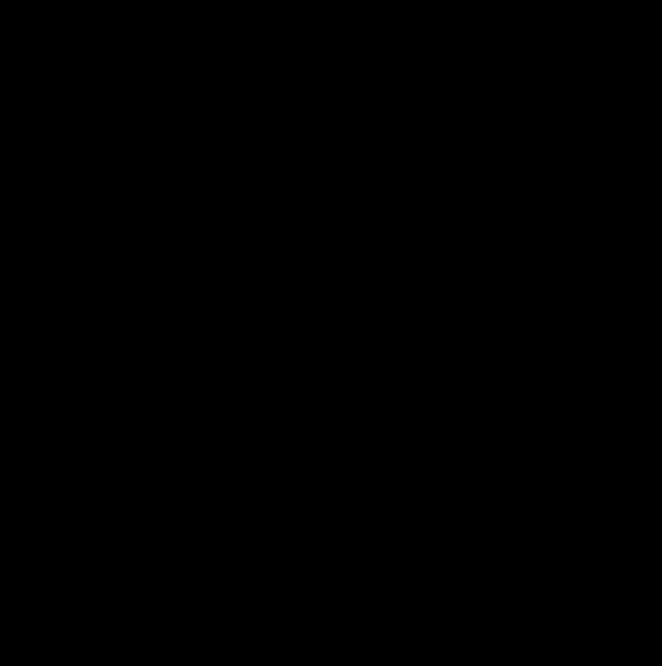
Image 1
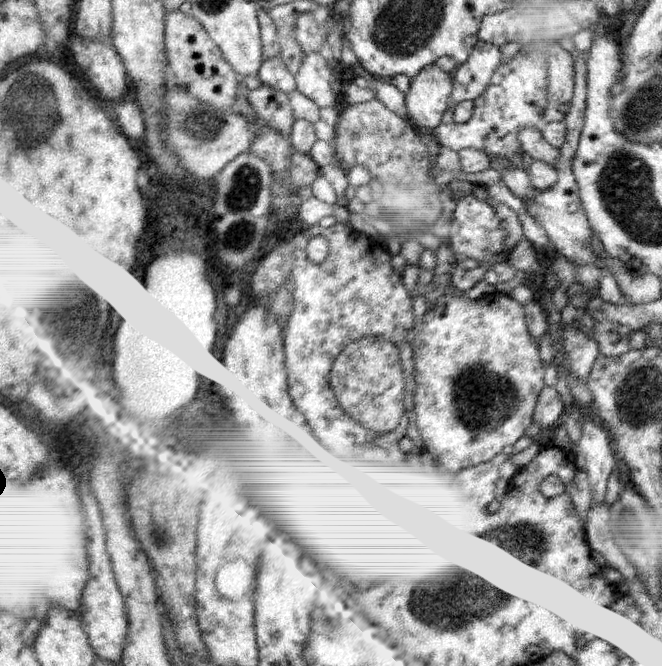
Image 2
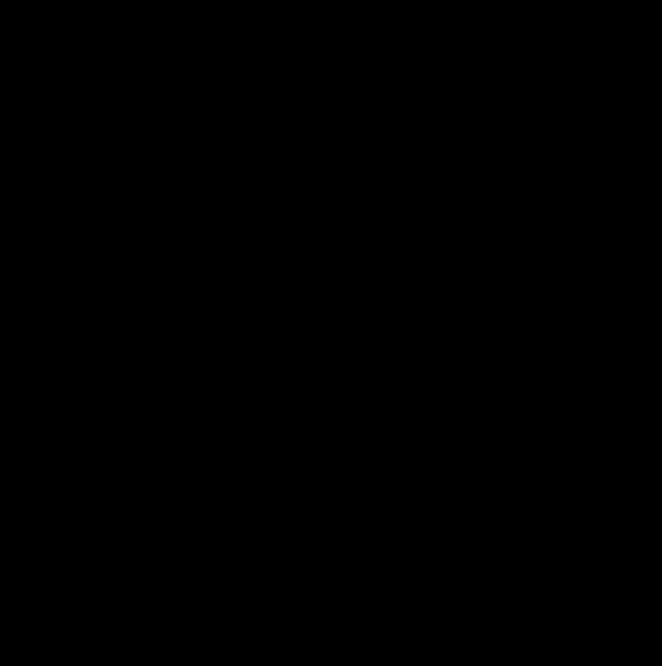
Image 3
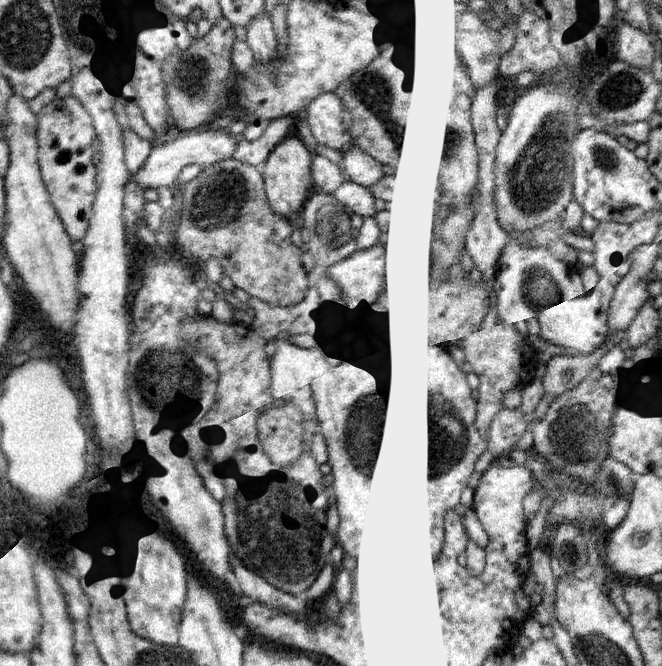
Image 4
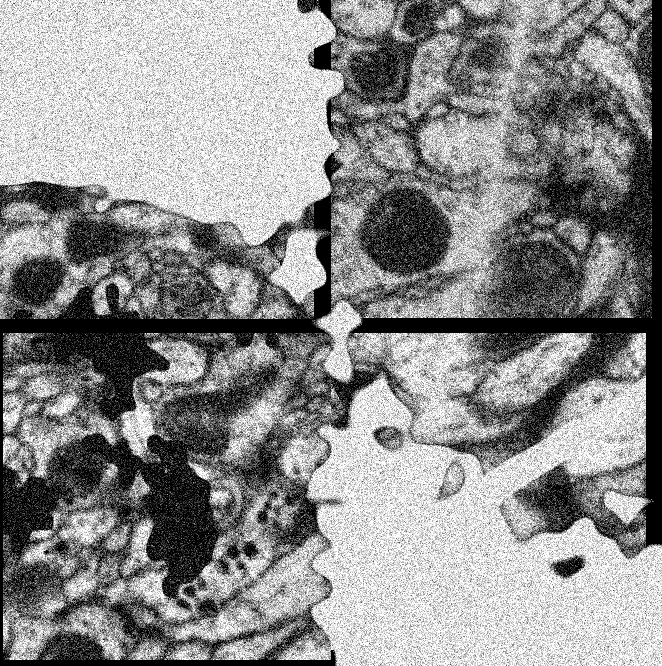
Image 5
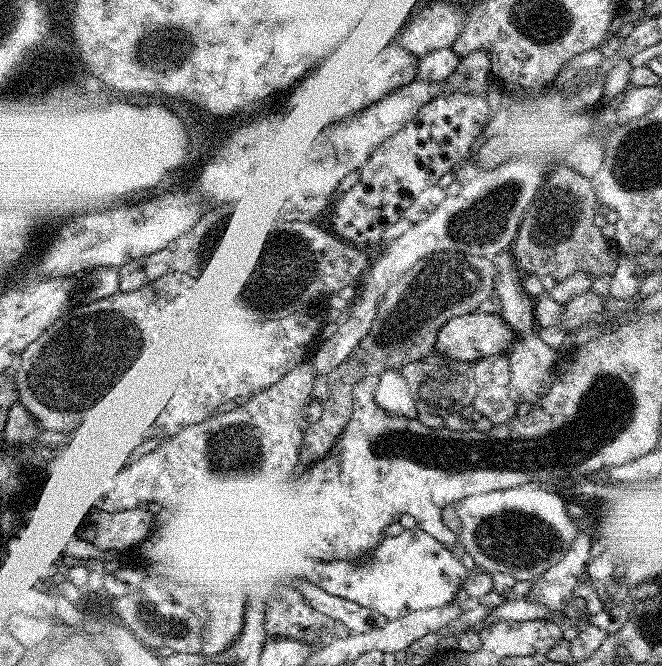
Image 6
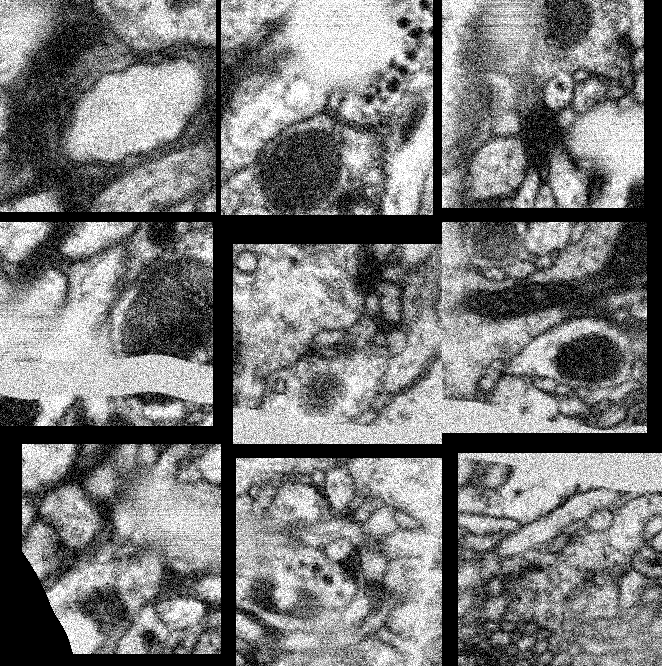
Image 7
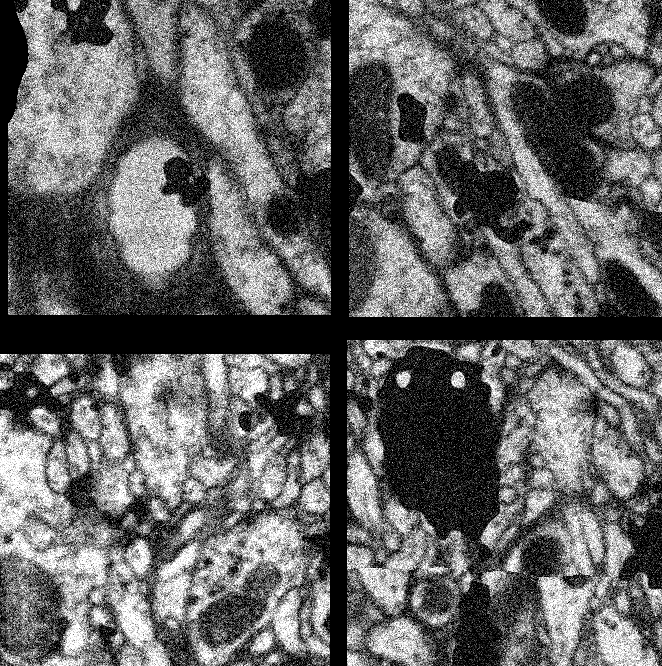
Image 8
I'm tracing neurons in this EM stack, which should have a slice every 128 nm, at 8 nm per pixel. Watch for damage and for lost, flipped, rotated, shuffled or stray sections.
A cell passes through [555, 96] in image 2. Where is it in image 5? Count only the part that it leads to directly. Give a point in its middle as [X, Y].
[51, 265]

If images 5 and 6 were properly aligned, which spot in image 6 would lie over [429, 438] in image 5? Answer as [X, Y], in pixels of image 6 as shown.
[157, 211]

